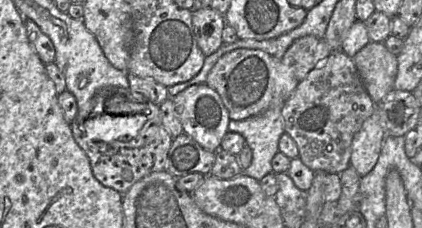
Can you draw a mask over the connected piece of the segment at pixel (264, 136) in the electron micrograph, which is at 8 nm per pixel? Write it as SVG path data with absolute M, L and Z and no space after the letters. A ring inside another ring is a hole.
M271 106L265 112L245 120L230 120L228 131L243 136L252 150L252 162L242 174L260 181L272 172L272 159L279 152L278 142L285 131L283 106Z

